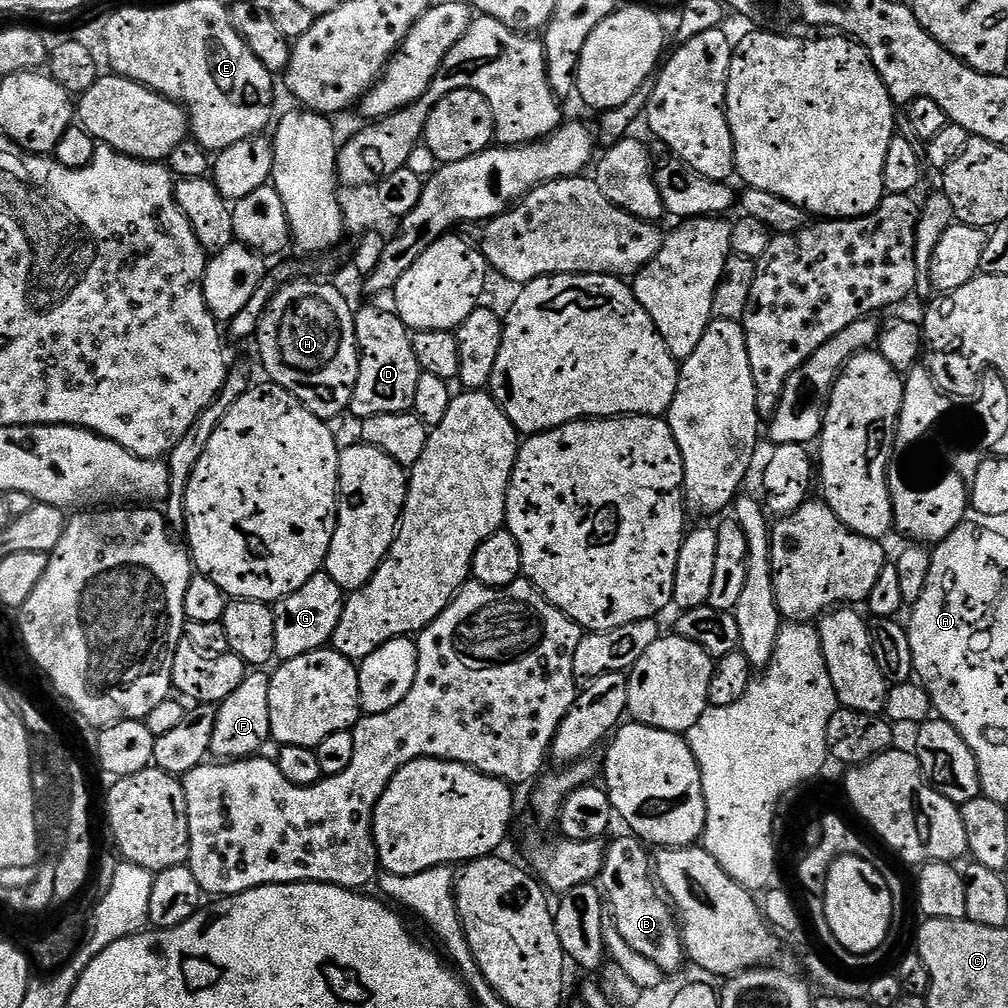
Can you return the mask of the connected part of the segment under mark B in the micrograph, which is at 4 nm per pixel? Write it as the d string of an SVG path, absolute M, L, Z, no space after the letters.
M635 834L623 835L608 844L608 853L598 881L606 897L607 907L611 907L611 919L620 916L620 922L615 926L617 930L624 928L622 938L628 936L626 942L630 947L650 962L654 962L664 974L681 971L686 957L677 917L669 901L658 891L654 868L650 863L650 856L644 853L645 845L640 837Z

